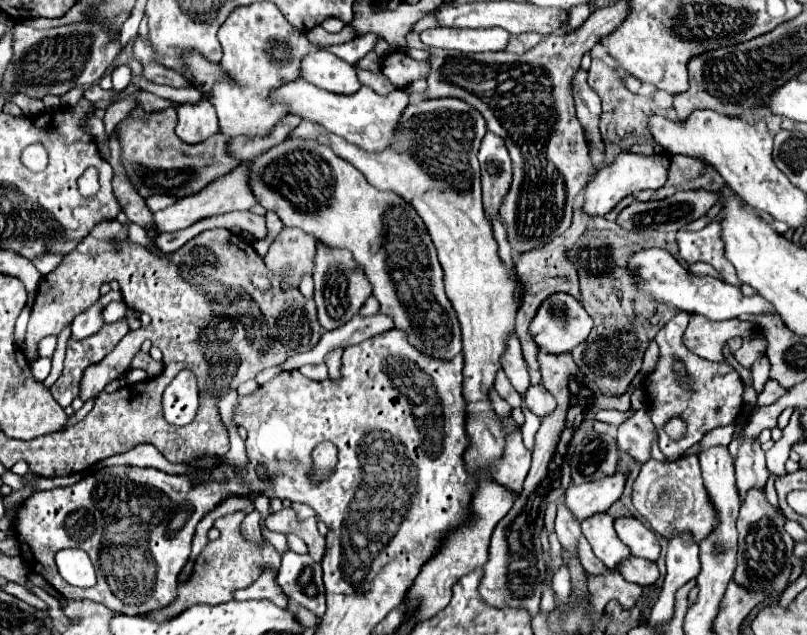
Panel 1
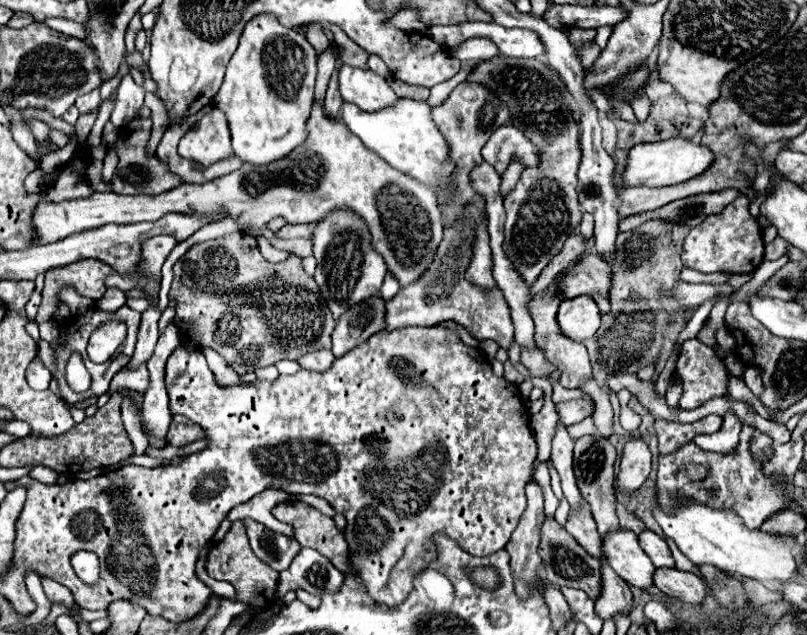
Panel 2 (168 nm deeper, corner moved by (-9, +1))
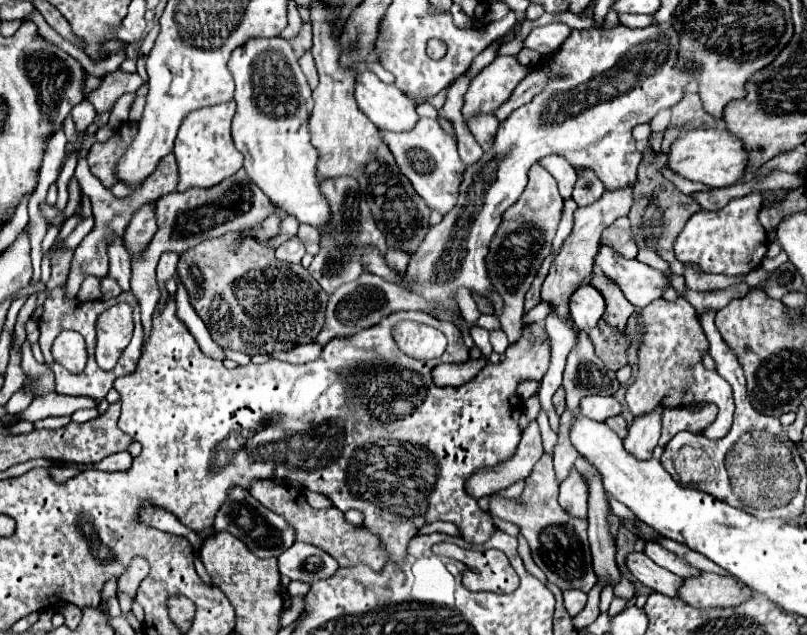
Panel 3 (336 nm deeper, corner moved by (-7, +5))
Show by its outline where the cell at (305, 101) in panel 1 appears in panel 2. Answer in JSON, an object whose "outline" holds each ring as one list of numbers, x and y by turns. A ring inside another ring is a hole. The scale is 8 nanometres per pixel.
{"outline":[[401,98,395,106,379,110,379,112,363,112,355,104,343,102,341,112,347,128,361,138,361,142,377,152,385,162,389,162,395,170,413,176,421,184,427,184,433,190,445,190,451,184,451,174,455,164,449,156,449,144,435,126,431,118,431,108,427,102,415,102]]}

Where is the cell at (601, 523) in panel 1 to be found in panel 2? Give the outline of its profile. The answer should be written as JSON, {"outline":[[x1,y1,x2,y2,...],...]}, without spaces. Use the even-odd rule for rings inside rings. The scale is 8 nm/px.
{"outline":[[619,530,607,534,603,540,603,552,611,568,631,586,649,588,653,586,655,566,641,550,637,536,629,530]]}

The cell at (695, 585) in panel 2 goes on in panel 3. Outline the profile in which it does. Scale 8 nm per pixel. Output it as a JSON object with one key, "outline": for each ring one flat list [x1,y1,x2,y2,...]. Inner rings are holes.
{"outline":[[701,572,697,576,683,578,677,596,695,608,711,608,741,604,749,598,749,594,749,588,741,586,733,578]]}

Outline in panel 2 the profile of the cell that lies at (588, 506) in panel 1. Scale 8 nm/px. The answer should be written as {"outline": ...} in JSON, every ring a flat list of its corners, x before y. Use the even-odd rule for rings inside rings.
{"outline":[[635,438,625,444,623,452,619,486,625,490,639,490,651,472,651,450,643,440]]}

